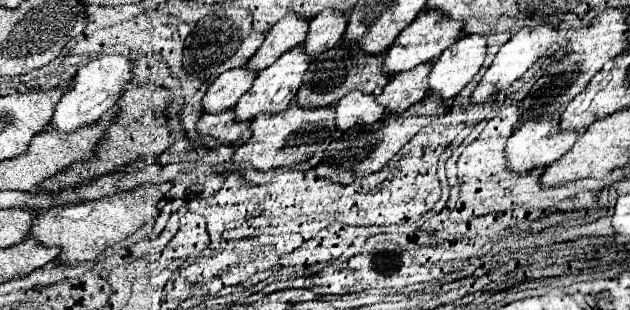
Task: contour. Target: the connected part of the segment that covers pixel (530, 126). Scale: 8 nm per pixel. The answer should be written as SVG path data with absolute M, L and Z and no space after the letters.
M552 113L550 117L536 117L536 119L528 119L520 129L514 131L514 135L508 139L506 145L506 155L508 155L508 163L514 171L524 173L530 171L534 167L540 165L550 165L554 161L558 161L564 153L568 153L572 149L572 145L578 139L578 131L566 131L560 129L560 115Z

